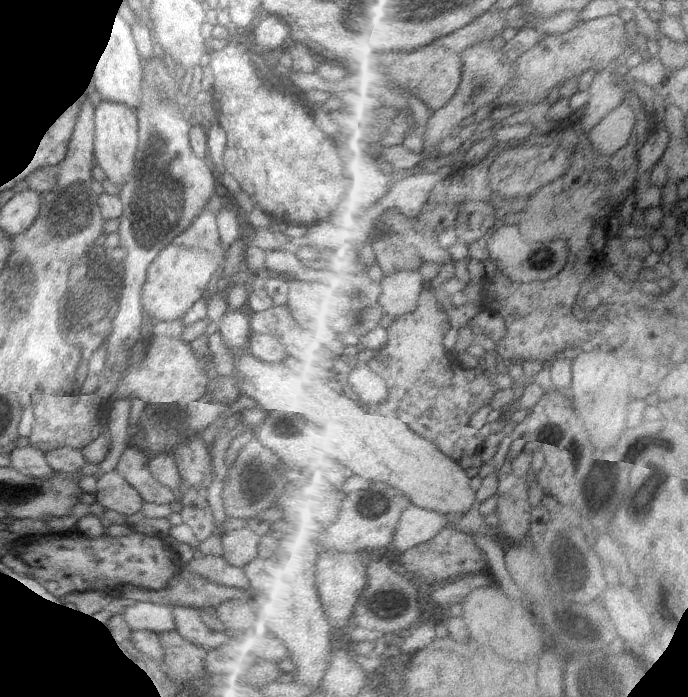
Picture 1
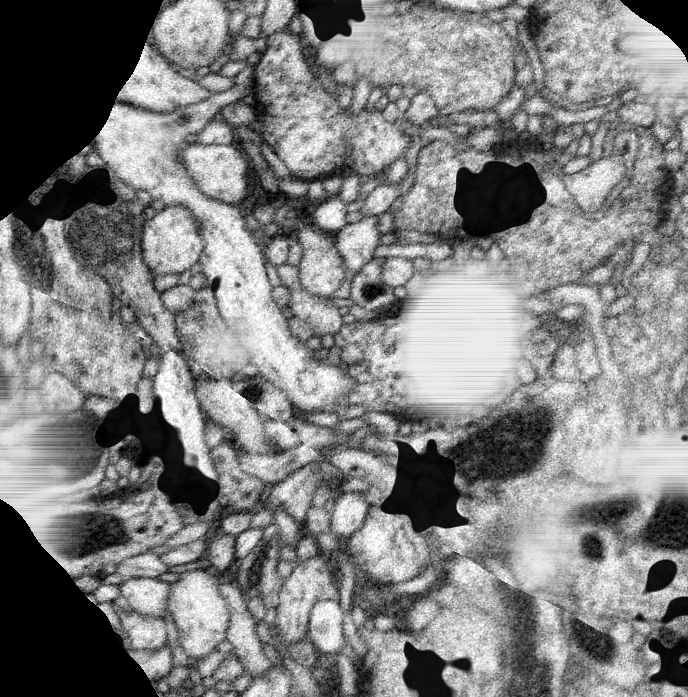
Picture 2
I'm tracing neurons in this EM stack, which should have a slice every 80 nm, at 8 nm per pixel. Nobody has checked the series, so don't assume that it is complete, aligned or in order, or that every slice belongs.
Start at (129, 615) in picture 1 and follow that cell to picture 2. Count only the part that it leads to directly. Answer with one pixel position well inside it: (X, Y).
(146, 594)

